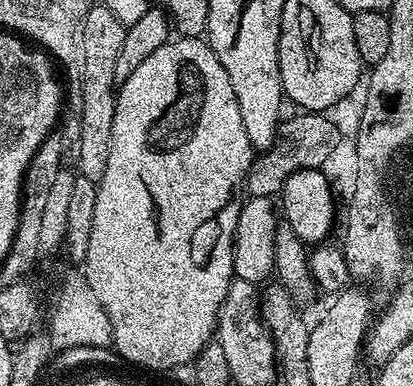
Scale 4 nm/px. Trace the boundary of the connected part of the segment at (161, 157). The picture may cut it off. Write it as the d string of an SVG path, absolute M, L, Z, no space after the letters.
M179 36L177 39L167 41L164 47L160 47L160 51L152 51L152 55L148 55L148 59L144 59L144 63L140 63L140 67L136 67L136 71L132 71L132 75L128 75L128 79L121 82L116 96L118 102L112 119L112 151L108 151L108 168L104 171L104 179L97 182L98 194L96 195L95 215L92 217L91 239L88 240L88 249L84 258L84 264L86 264L84 281L99 299L100 307L107 313L108 323L111 324L112 349L115 349L124 360L131 361L132 364L139 365L142 369L178 369L181 365L189 366L197 359L201 349L212 340L218 328L218 312L222 309L224 299L228 295L228 287L234 277L234 232L239 210L236 201L234 205L234 196L237 195L238 189L240 193L243 188L246 173L250 170L250 163L256 156L256 150L250 146L248 131L244 131L244 119L240 119L240 103L236 103L236 91L232 91L232 79L228 79L228 71L224 71L220 59L216 59L216 55L210 50L205 40Z

